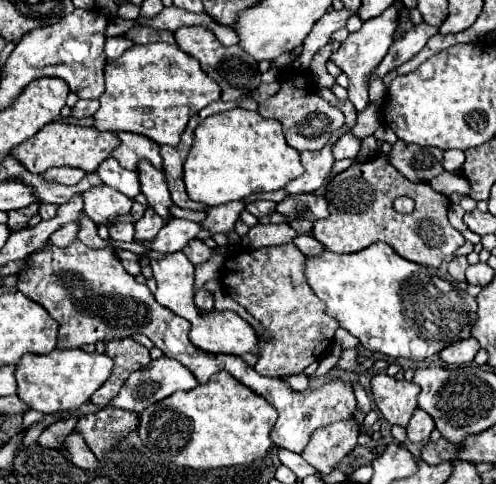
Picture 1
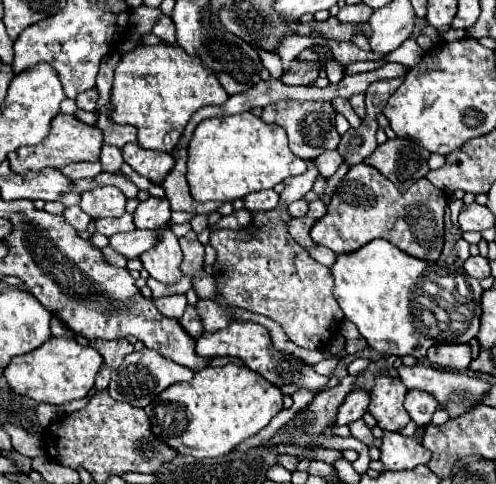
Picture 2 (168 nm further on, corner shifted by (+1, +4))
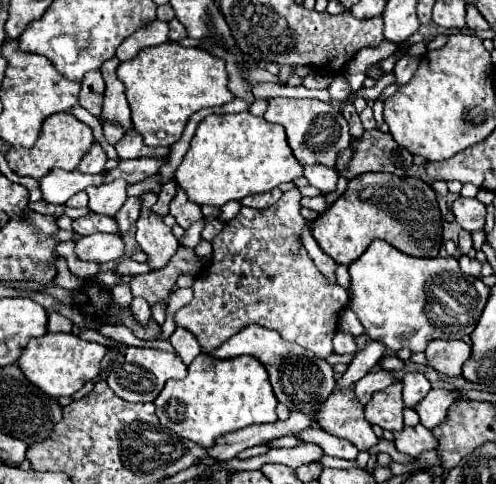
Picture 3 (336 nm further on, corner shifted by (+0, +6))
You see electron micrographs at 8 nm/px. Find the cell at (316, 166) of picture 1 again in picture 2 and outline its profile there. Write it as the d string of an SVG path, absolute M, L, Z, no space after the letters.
M308 162L308 172L302 176L286 178L280 202L268 212L250 212L252 222L238 230L216 230L210 234L210 244L216 250L216 262L212 278L216 282L214 299L200 299L196 304L204 332L216 332L228 327L234 317L231 310L242 308L278 322L286 336L300 348L324 350L330 338L338 332L344 312L340 310L332 288L334 280L330 268L316 262L308 252L294 242L288 234L288 222L292 220L288 204L302 200L316 180L314 162Z

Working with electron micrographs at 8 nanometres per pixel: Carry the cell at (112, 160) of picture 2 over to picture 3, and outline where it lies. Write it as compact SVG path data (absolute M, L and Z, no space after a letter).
M103 122L103 134L105 134L107 144L111 144L111 146L115 146L115 142L119 142L119 138L123 138L123 130L109 122Z

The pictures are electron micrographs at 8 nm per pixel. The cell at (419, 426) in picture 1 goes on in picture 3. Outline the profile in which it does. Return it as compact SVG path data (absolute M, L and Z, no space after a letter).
M407 372L403 378L403 402L407 408L415 408L423 396L431 390L429 380L421 372Z

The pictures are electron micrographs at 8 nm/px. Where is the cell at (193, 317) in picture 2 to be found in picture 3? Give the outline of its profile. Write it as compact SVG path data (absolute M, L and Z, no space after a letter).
M177 328L177 330L171 334L169 342L173 344L173 348L177 350L177 354L181 356L181 360L183 360L187 366L201 354L201 346L199 346L197 338L195 338L189 330Z

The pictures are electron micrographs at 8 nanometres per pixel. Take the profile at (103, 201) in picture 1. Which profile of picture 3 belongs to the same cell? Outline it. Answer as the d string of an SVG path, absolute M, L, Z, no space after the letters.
M113 180L101 186L89 186L85 192L89 194L89 210L103 216L115 216L127 200L127 182Z

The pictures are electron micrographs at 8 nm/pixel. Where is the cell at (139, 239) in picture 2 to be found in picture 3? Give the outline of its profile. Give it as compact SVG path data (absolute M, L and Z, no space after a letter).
M91 234L77 240L75 254L83 260L109 262L125 256L125 242L119 234Z

